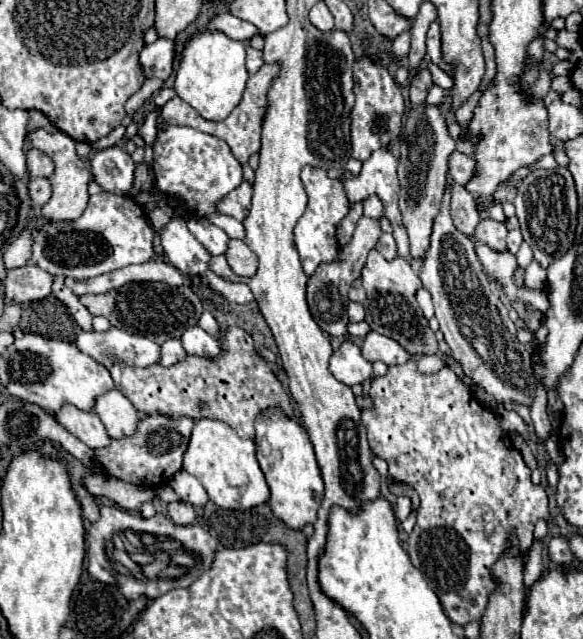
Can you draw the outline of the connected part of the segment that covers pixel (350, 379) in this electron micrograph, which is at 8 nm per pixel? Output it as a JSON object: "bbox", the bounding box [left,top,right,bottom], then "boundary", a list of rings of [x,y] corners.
{"bbox":[329,341,371,387],"boundary":[[[343,341],[331,355],[329,371],[337,381],[353,387],[355,383],[365,383],[365,379],[371,377],[371,363],[361,355],[361,349],[353,341]]]}

